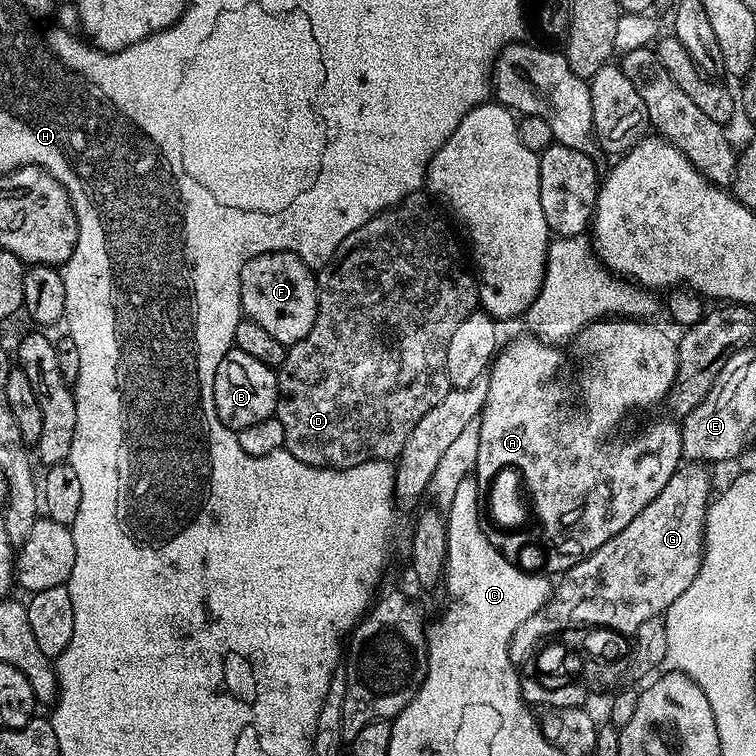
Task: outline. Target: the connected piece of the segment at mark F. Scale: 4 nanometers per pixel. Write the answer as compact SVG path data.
M267 252L242 270L240 307L249 320L258 322L274 339L291 346L306 338L316 321L317 273L294 252Z

